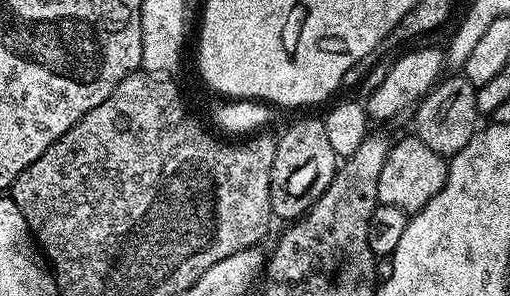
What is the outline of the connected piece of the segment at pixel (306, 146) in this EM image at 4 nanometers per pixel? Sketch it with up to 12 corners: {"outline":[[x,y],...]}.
{"outline":[[318,118],[277,138],[269,208],[297,220],[329,187],[339,157]]}

